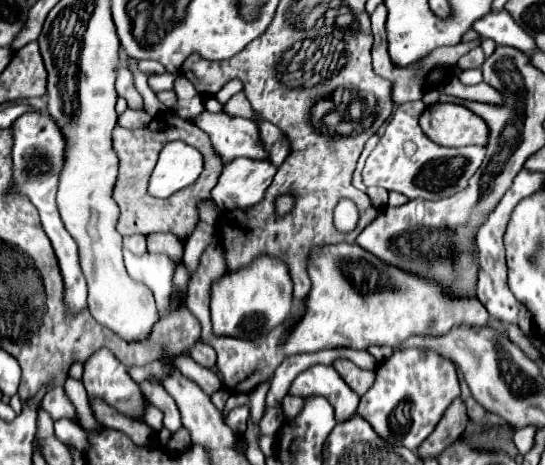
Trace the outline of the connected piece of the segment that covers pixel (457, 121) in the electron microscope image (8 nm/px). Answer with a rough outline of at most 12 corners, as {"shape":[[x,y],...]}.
{"shape":[[436,103],[420,117],[438,145],[486,145],[486,123],[462,105]]}

